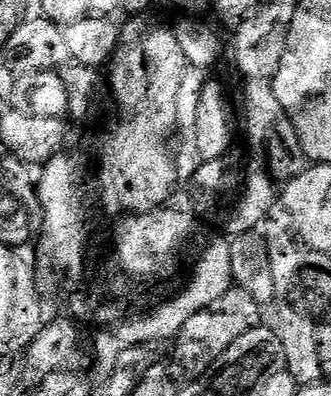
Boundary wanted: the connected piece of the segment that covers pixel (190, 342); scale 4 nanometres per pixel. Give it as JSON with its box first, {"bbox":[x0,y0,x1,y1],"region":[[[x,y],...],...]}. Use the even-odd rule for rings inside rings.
{"bbox":[172,288,262,380],"region":[[[231,288],[223,292],[223,296],[215,300],[215,304],[207,304],[203,312],[195,312],[195,316],[191,316],[187,324],[183,324],[180,334],[175,339],[177,347],[173,350],[172,369],[176,377],[192,380],[206,374],[211,364],[215,364],[215,360],[219,360],[219,356],[223,356],[223,352],[227,352],[227,348],[231,348],[231,344],[235,344],[235,340],[243,336],[243,332],[251,332],[262,325],[261,310],[262,303],[257,302],[251,292]]]}

